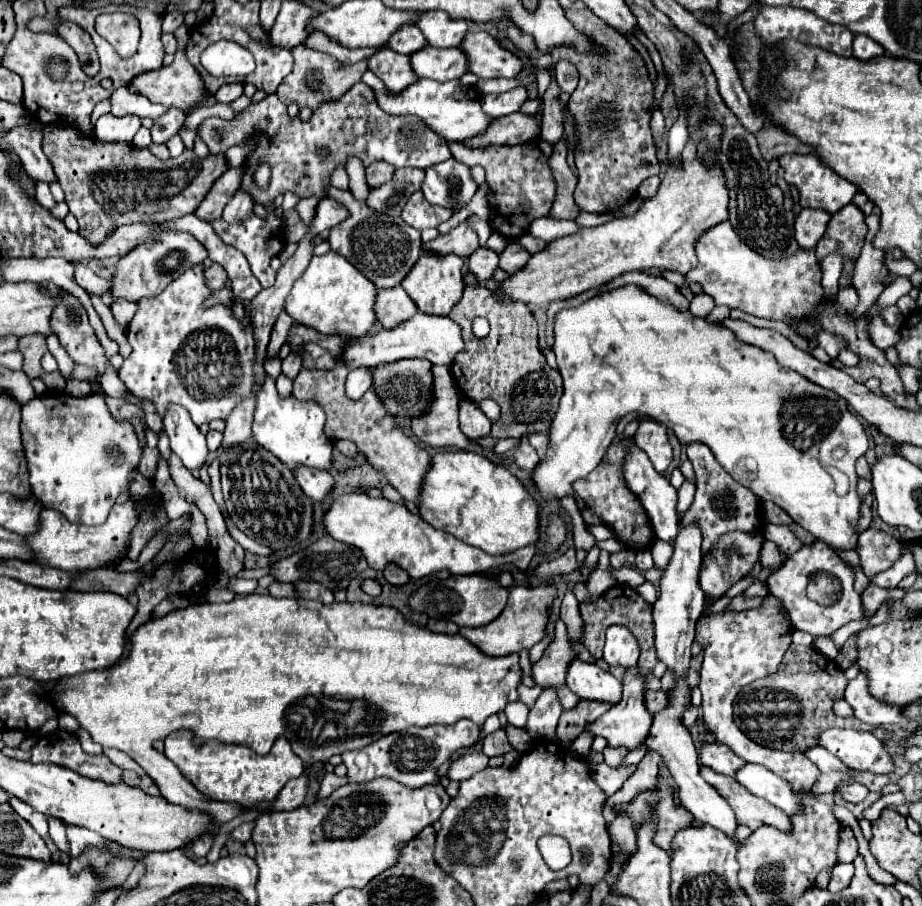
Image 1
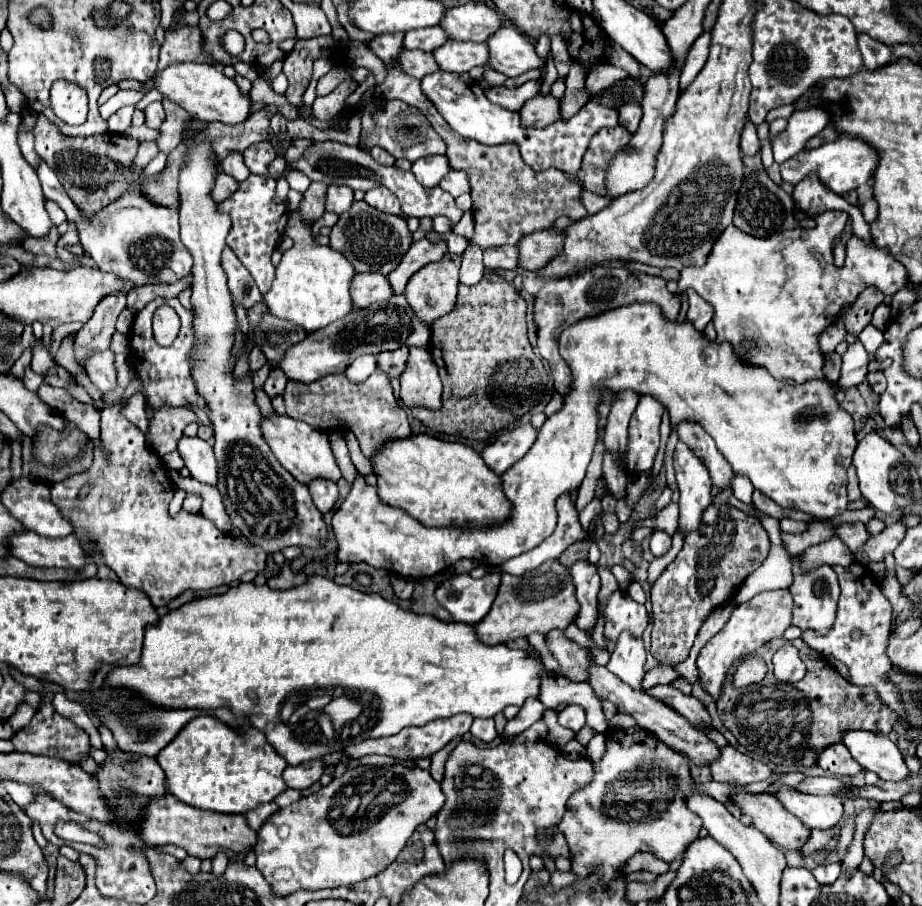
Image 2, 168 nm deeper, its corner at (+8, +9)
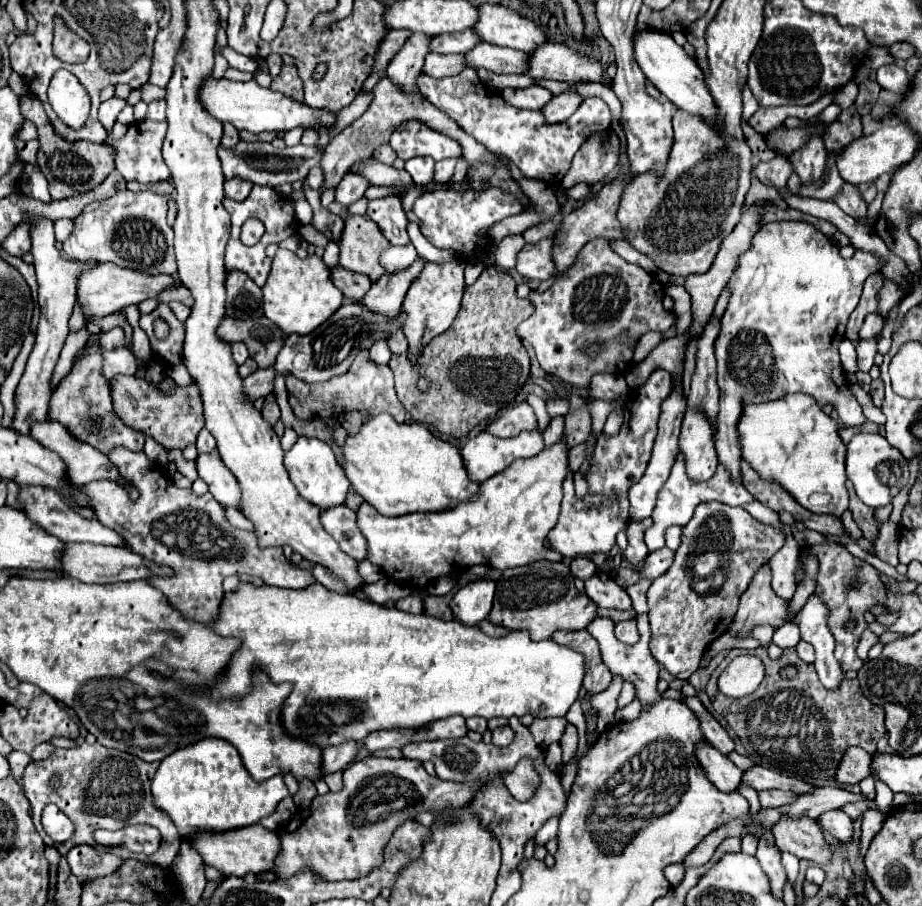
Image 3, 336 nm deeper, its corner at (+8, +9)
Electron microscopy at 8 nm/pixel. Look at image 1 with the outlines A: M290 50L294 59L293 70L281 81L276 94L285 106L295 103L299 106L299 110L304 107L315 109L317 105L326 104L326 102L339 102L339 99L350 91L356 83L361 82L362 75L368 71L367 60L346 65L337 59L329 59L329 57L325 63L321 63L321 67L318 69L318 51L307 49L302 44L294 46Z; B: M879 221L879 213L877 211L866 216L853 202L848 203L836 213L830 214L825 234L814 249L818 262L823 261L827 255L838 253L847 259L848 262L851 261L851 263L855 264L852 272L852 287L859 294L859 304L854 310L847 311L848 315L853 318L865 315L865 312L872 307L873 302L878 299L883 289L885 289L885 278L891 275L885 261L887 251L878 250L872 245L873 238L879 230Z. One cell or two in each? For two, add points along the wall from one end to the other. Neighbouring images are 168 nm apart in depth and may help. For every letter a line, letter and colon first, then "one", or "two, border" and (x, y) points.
A: one
B: two, border (866, 216), (865, 235), (860, 243), (859, 254), (855, 263)

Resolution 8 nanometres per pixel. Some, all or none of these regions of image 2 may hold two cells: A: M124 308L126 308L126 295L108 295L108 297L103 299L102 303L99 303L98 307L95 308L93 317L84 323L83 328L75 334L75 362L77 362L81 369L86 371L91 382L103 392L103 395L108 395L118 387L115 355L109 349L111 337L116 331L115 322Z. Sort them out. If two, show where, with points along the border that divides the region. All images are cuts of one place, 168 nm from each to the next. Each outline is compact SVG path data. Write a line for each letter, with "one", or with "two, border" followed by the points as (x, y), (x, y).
A: two, border (108, 350), (97, 351), (85, 362), (84, 369)

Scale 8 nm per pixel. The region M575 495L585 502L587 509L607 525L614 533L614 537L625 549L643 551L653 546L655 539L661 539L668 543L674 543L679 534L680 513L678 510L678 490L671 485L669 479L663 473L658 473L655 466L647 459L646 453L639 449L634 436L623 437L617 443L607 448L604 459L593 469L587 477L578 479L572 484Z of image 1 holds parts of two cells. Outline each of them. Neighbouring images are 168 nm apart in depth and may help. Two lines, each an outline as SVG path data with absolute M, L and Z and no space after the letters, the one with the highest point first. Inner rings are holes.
M634 436L623 437L617 443L613 443L607 448L604 459L593 469L587 477L578 479L572 484L575 495L585 502L587 509L590 509L595 515L607 525L614 533L614 537L619 543L623 544L625 549L632 551L643 551L650 549L656 539L654 529L651 528L650 518L639 501L634 490L627 486L626 476L623 468L626 466L626 458L637 446Z
M638 446L626 458L626 466L623 468L627 486L634 490L635 495L646 509L650 518L651 528L654 529L656 539L674 543L679 534L680 513L678 510L678 490L671 485L669 479L663 473L658 473L655 466L647 459L646 453Z

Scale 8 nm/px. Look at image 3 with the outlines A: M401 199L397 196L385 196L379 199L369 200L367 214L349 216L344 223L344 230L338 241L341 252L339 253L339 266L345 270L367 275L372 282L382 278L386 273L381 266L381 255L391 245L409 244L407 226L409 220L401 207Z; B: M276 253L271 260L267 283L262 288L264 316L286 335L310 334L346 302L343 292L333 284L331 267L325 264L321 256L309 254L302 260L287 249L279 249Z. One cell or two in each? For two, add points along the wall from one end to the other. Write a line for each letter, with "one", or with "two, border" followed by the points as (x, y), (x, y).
A: two, border (365, 215), (378, 226), (391, 244)
B: one

